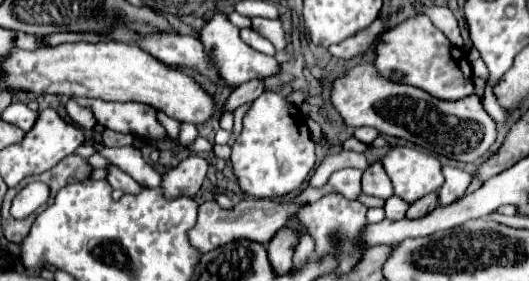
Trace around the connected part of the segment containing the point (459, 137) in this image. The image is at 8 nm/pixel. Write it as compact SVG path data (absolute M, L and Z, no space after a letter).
M358 63L338 77L334 81L332 103L350 127L368 125L384 135L412 141L430 153L464 163L474 163L488 157L496 141L496 123L484 111L478 95L468 95L458 101L440 101L418 87L400 85L378 77L372 63Z

